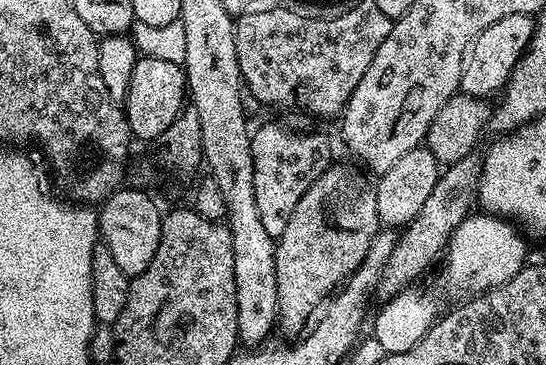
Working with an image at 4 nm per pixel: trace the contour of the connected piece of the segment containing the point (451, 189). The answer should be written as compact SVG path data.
M474 151L440 171L437 186L433 186L429 199L422 204L421 210L417 210L417 218L410 220L398 233L393 254L389 254L389 262L385 262L385 270L379 279L378 295L390 298L412 287L418 281L415 279L422 272L429 271L431 263L435 259L438 261L446 253L451 235L457 230L457 226L461 226L463 220L472 215L476 207L482 169L480 153Z

